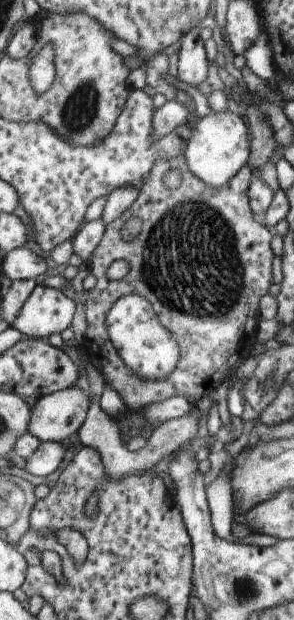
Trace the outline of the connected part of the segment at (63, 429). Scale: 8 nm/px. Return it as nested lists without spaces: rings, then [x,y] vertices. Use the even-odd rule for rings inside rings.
[[[76,386],[39,397],[31,407],[27,431],[40,442],[66,443],[82,425],[89,399]]]

